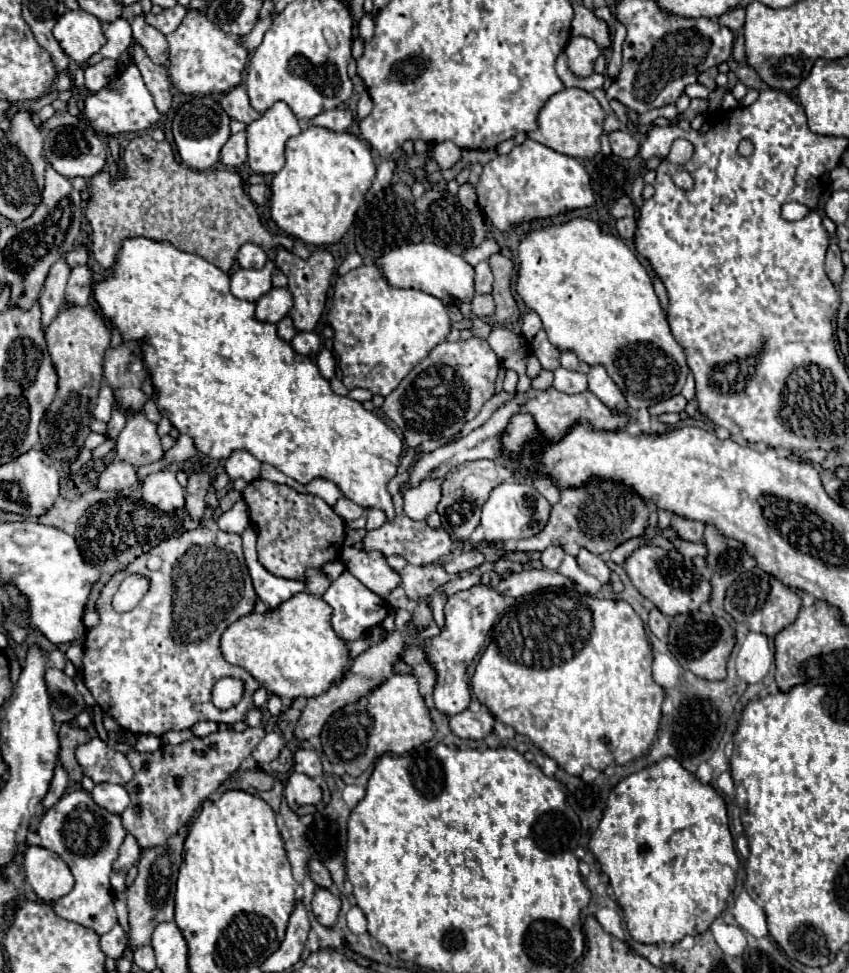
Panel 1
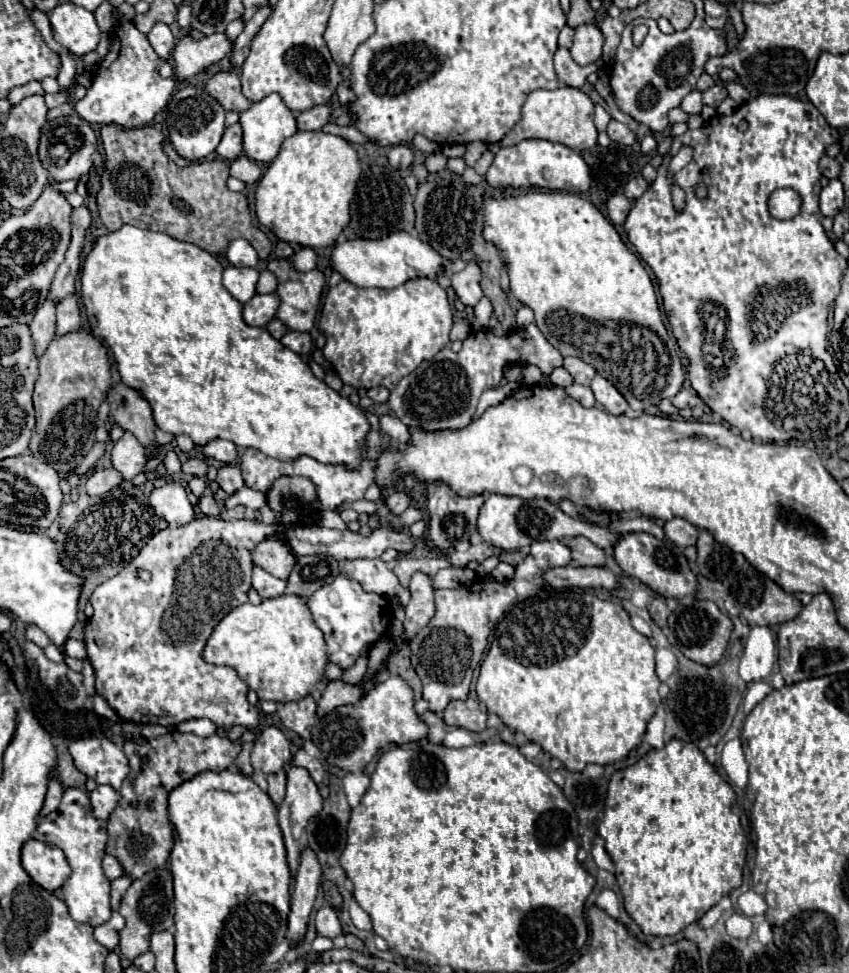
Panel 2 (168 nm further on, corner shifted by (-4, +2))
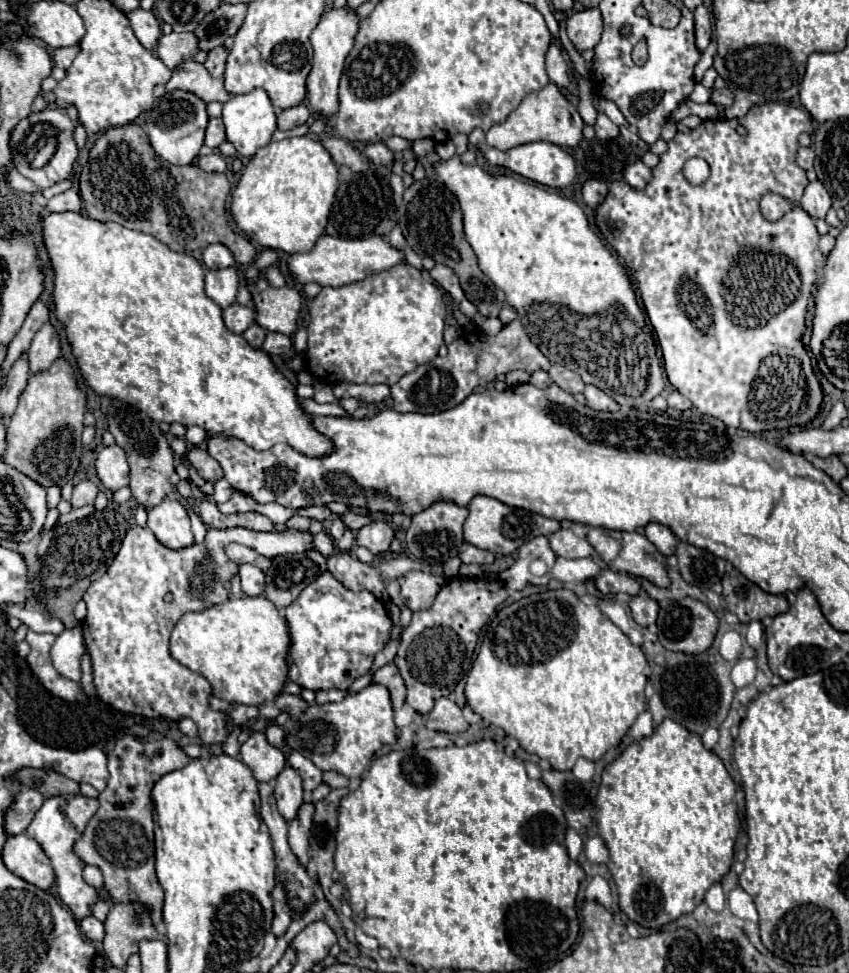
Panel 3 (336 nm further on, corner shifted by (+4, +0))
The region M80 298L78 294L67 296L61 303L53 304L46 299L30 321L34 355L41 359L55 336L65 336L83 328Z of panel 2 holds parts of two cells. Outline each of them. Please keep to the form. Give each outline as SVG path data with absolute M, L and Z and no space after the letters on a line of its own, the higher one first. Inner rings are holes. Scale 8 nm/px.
M78 294L67 296L58 303L55 313L55 336L65 336L83 328L80 298Z
M46 299L30 321L29 327L36 358L41 359L55 337L56 306L57 304L51 303L50 299Z

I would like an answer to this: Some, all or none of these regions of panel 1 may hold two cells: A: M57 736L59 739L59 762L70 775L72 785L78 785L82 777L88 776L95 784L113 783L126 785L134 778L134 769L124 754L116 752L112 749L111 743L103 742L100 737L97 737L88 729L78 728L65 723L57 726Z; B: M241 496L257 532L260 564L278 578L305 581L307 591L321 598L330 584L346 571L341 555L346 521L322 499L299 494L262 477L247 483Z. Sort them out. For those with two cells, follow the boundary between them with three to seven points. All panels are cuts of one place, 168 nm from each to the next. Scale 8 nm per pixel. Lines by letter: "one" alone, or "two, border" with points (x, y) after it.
A: two, border (93, 735), (75, 751), (75, 758), (84, 774)
B: two, border (341, 560), (329, 561), (315, 571), (310, 570), (305, 575), (305, 581)

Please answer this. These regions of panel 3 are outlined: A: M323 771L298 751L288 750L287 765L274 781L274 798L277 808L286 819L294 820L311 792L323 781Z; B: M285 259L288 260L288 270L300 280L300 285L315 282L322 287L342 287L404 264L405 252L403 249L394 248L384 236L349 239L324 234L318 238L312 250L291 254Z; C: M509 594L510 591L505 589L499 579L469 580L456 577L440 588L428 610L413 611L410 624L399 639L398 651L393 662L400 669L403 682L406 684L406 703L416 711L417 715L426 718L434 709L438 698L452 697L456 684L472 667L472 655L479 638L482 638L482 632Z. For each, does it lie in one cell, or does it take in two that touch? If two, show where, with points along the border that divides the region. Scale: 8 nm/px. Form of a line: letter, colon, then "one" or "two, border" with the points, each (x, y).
A: two, border (287, 765), (298, 774), (302, 782), (305, 800)
B: one
C: one

